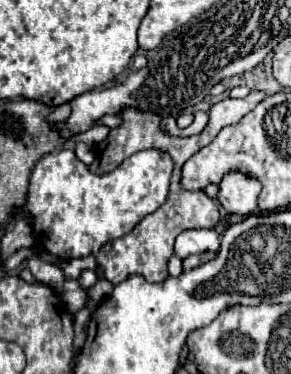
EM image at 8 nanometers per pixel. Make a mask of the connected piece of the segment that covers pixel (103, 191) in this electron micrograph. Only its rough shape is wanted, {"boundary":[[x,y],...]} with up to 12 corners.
{"boundary":[[75,151],[31,171],[37,241],[95,255],[167,201],[171,157],[93,175]]}

